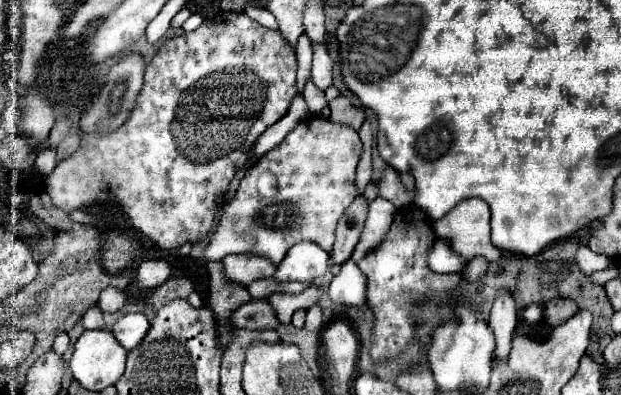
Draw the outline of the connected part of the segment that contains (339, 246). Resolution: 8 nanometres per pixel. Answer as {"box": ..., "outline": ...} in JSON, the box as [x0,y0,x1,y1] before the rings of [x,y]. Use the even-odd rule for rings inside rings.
{"box":[330,197,368,265],"outline":[[[356,197],[356,201],[350,203],[346,213],[342,215],[342,219],[336,227],[334,247],[330,251],[332,265],[342,265],[350,259],[350,255],[354,251],[354,245],[360,239],[360,231],[364,227],[366,213],[368,213],[368,203],[364,201],[364,197]]]}

